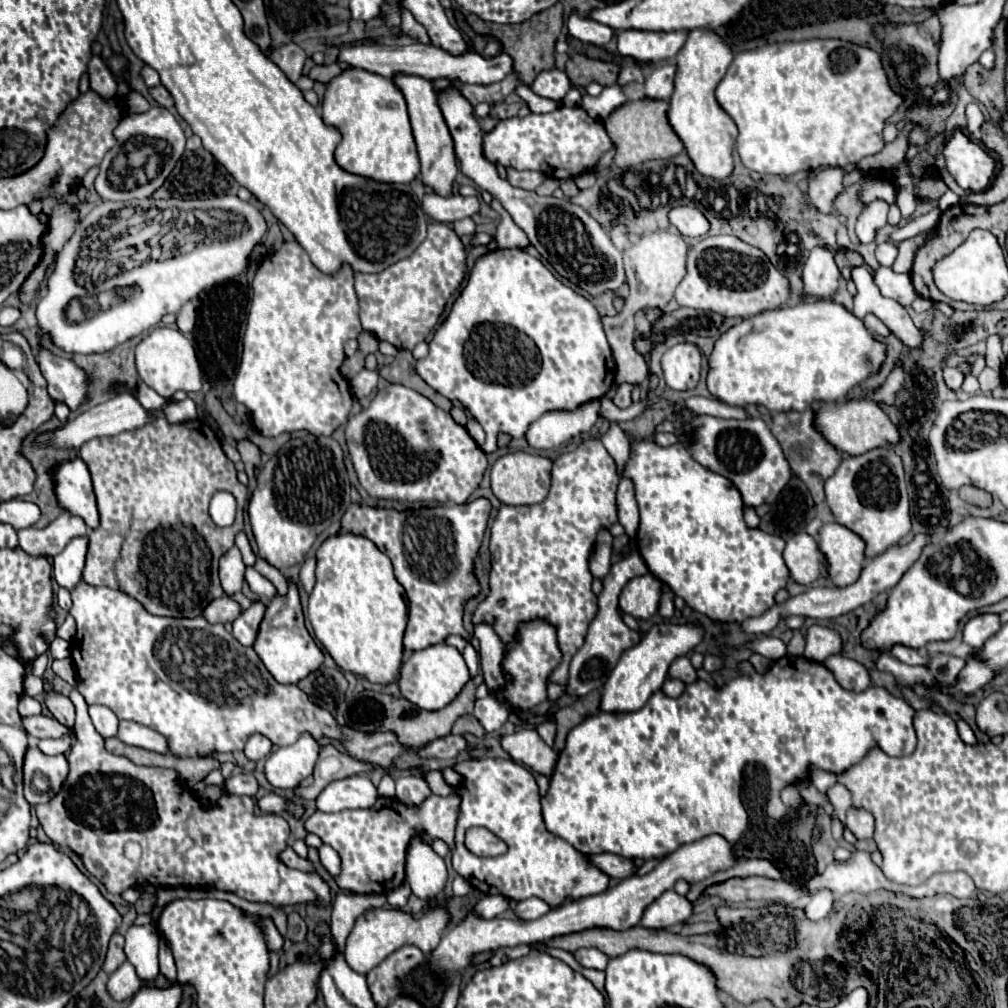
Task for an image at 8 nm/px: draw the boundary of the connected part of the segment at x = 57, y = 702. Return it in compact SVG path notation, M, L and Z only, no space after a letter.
M46 683L44 689L46 689L46 691L44 691L44 693L46 693L46 705L48 705L48 709L52 711L52 715L54 715L64 727L74 729L76 709L74 709L72 701L70 701L68 697L64 697L64 695L54 693L54 689L52 689L50 683Z

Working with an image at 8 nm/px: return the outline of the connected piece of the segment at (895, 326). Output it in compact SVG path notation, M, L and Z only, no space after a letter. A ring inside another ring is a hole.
M864 265L852 267L852 281L856 283L854 309L852 309L852 313L856 317L864 319L868 313L872 313L892 333L896 333L906 345L912 345L912 347L922 345L924 339L920 337L920 329L916 329L916 325L912 323L908 311L900 303L896 303L880 293L870 271Z

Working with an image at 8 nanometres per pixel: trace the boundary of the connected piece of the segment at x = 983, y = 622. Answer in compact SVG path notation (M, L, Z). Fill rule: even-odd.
M984 613L972 617L964 627L964 643L972 649L982 649L984 643L1000 629L1000 617L994 613Z

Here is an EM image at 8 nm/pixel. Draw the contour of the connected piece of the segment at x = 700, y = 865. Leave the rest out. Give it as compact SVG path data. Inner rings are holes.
M716 835L704 837L704 841L694 841L692 845L682 845L680 849L676 849L676 853L670 853L668 857L664 857L650 873L646 873L642 877L638 877L638 875L626 877L618 885L606 889L604 893L568 901L568 905L564 903L556 909L550 909L550 913L546 913L544 917L534 919L534 921L520 921L520 919L510 921L510 919L502 919L502 917L484 921L484 919L468 913L468 917L462 919L462 923L454 925L452 929L448 929L444 933L440 945L430 953L428 961L430 961L432 969L436 969L438 973L456 973L470 963L472 955L488 951L488 949L514 947L520 943L526 943L526 945L542 943L546 939L552 939L552 937L558 937L564 933L592 929L592 925L610 927L616 931L630 929L640 923L644 909L654 899L658 899L664 891L672 889L678 879L684 879L688 883L698 883L698 881L714 875L716 871L724 871L732 865L734 865L734 853L732 853L732 847L728 845L728 841L724 841L724 837L716 837Z

